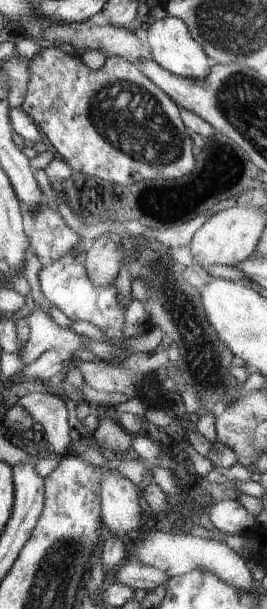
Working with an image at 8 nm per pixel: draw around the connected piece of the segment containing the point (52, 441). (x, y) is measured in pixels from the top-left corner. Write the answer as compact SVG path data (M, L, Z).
M32 392L21 396L16 403L23 405L35 422L39 422L55 458L68 453L73 428L69 425L69 411L61 392Z

